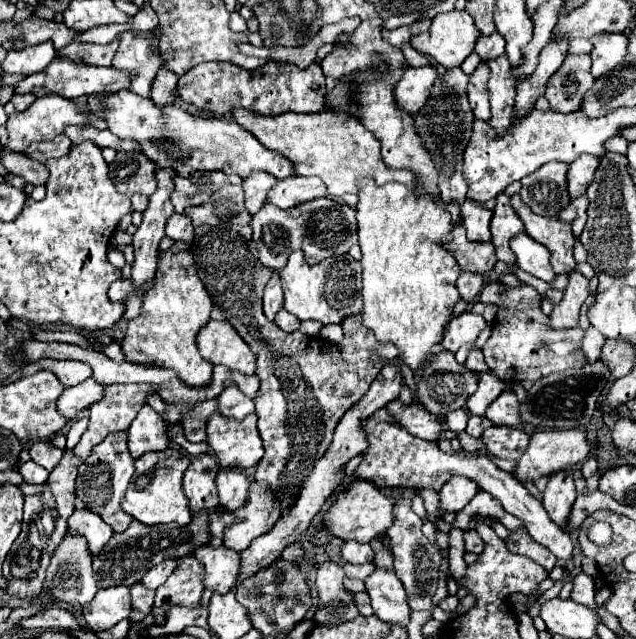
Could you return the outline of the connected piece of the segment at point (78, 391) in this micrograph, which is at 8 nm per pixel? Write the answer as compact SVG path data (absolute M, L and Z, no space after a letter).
M87 379L83 383L85 383L85 387L81 383L73 385L73 387L65 387L63 395L59 397L57 411L65 419L77 417L77 413L81 413L91 403L95 403L95 401L99 401L103 397L103 385L99 385L95 379Z

